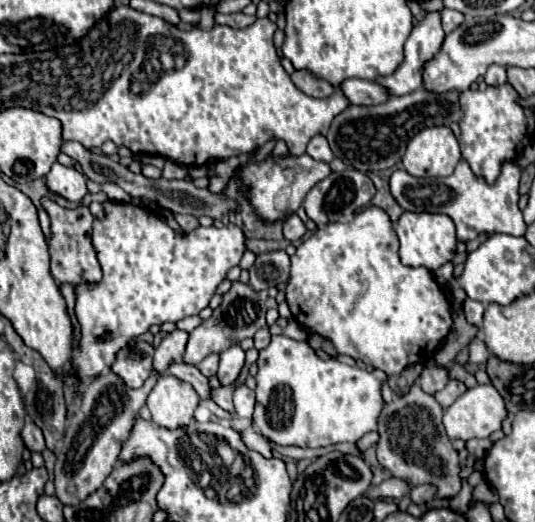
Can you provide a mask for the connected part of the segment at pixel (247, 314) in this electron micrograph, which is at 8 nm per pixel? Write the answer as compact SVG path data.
M233 281L229 293L225 293L223 297L229 297L229 303L225 303L223 309L221 307L215 309L209 319L205 319L199 327L195 327L189 333L189 341L187 341L187 347L185 347L183 363L199 365L209 353L221 353L227 347L239 343L241 339L253 337L257 329L267 327L267 323L265 323L265 311L267 311L267 307L265 307L263 299L259 297L259 293L253 291L249 285L245 285L241 281Z

